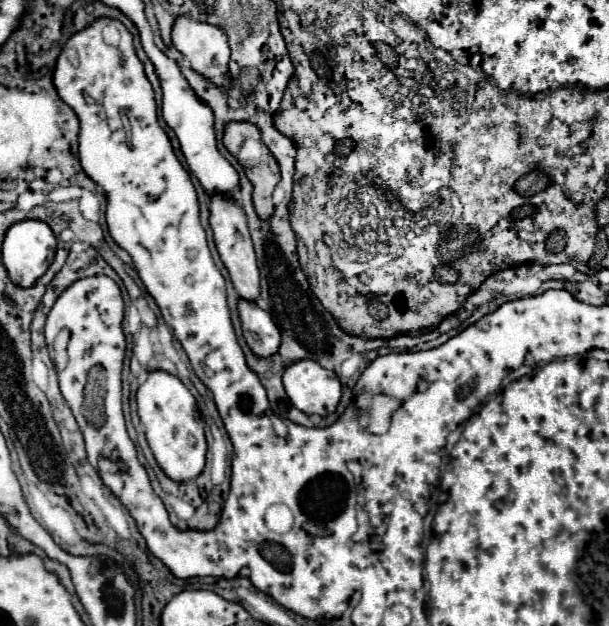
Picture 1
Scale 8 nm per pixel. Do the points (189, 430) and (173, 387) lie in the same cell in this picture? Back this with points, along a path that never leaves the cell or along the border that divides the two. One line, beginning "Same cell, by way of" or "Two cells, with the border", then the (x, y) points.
Same cell, by way of (187, 408)

